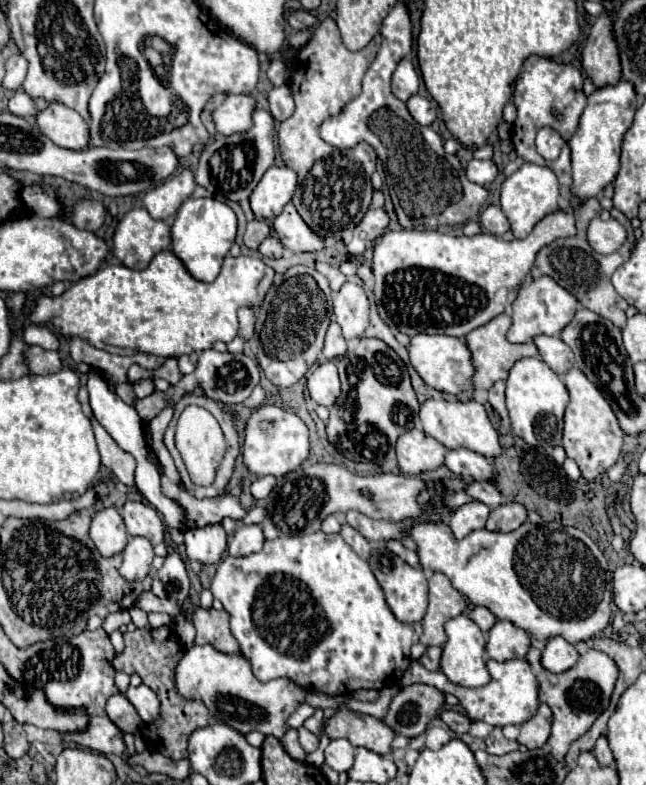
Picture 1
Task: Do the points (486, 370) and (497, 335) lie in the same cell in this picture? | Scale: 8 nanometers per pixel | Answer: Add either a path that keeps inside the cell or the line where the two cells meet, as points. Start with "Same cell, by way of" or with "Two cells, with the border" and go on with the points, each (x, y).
Same cell, by way of (500, 353)

